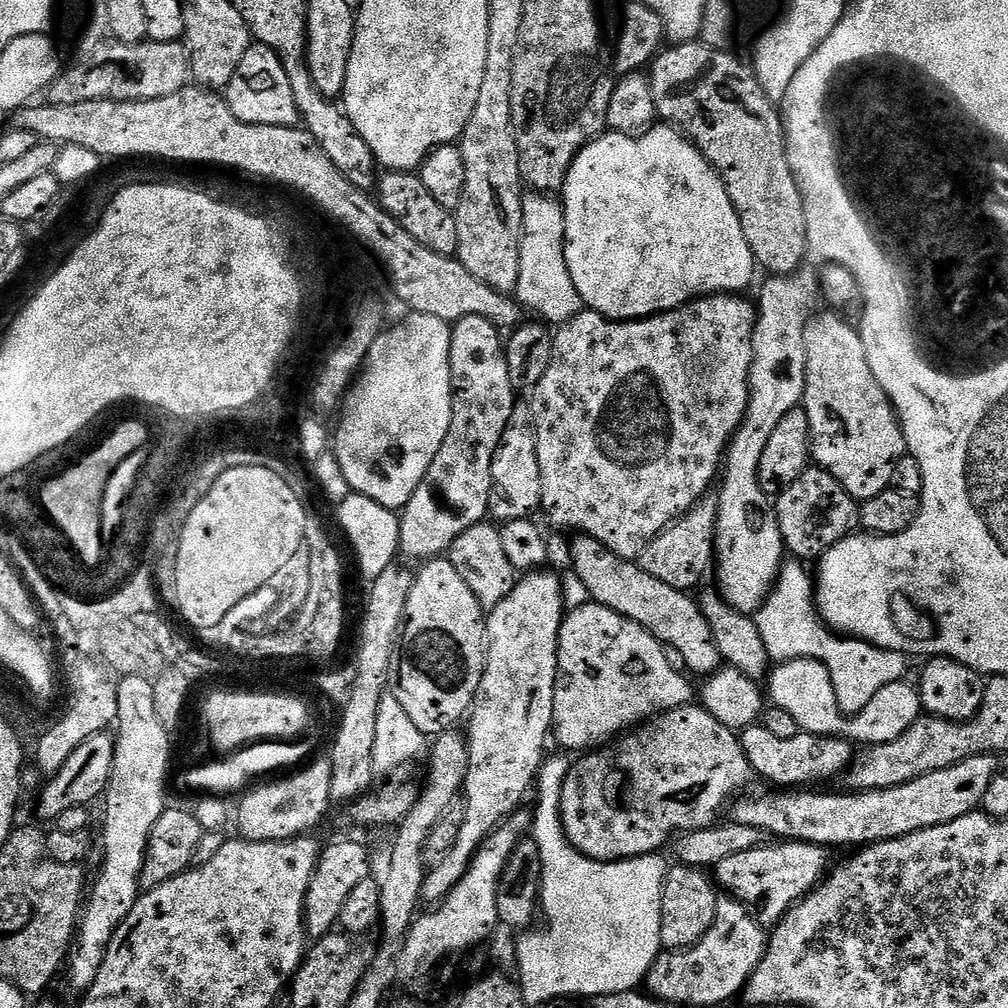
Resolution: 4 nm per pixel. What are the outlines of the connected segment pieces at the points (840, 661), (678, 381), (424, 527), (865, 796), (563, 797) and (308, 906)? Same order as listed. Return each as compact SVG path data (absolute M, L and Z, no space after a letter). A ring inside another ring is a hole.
M788 562L781 567L772 591L754 616L758 634L762 634L769 661L820 661L824 665L828 681L836 691L836 702L841 713L851 718L866 710L866 706L870 706L870 698L874 698L874 694L878 694L882 686L905 679L905 653L874 648L864 640L845 638L831 631L817 615L813 577L810 572L808 576L807 570L800 565L803 563L792 563L796 564Z
M740 294L702 296L675 308L672 312L658 312L642 320L613 322L597 312L581 310L555 329L552 338L552 357L542 382L531 389L531 431L536 438L536 457L540 471L540 508L556 528L569 528L569 533L594 538L623 560L635 561L646 546L663 528L679 520L699 500L705 499L708 487L717 479L732 437L744 421L748 409L748 371L752 365L752 327L756 324L756 309Z
M477 316L457 320L451 329L450 426L438 454L434 454L434 462L430 462L430 470L426 470L426 478L422 478L418 490L414 490L410 502L399 513L400 552L419 562L443 557L458 534L488 516L490 466L512 414L514 393L506 370L501 333L489 320Z
M975 756L966 758L954 766L946 766L946 770L934 770L925 776L914 778L902 786L894 786L886 790L870 790L869 792L853 792L840 790L836 792L820 792L824 790L790 790L780 792L778 796L760 796L757 800L740 798L731 805L731 823L746 826L757 833L769 832L772 838L797 844L818 844L829 849L844 848L847 844L867 846L883 840L893 840L906 834L914 834L914 830L922 830L939 824L954 822L954 818L962 818L966 814L980 808L982 798L986 794L986 786L990 786L993 776L997 775L997 757Z
M685 706L662 712L629 731L619 742L589 751L577 760L580 761L569 767L560 787L560 824L570 847L597 862L651 856L659 853L668 839L673 839L672 832L683 834L713 827L719 821L716 819L724 803L726 808L754 780L752 767L737 733L722 726L722 722L702 706Z
M340 840L323 849L316 862L316 871L310 878L310 886L306 890L304 903L304 930L313 941L321 940L337 927L346 898L350 898L350 890L358 886L358 882L369 879L368 852L356 840Z

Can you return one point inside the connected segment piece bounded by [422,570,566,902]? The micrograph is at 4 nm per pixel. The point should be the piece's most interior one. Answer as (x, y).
(510, 719)

